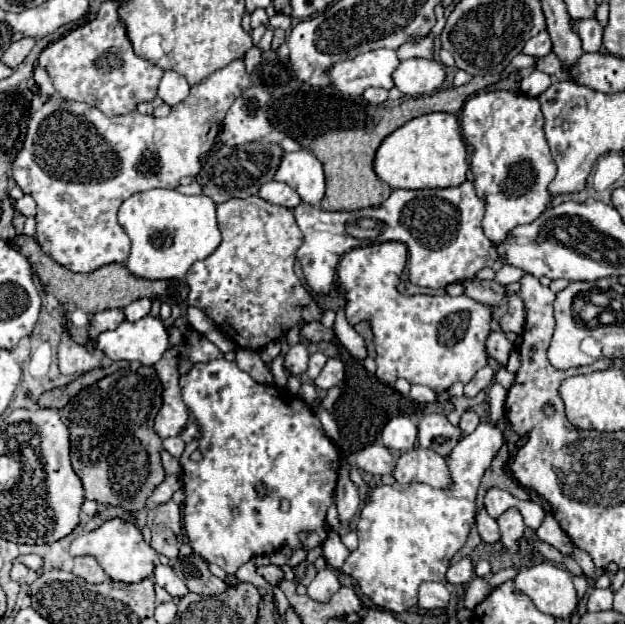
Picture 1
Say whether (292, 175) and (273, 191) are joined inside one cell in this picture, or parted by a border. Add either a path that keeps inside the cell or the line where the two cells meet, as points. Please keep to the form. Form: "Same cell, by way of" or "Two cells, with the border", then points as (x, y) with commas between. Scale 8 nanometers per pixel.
Two cells, with the border (274, 180), (287, 183), (287, 185), (290, 185), (293, 189), (295, 189), (295, 191), (297, 191), (302, 202)

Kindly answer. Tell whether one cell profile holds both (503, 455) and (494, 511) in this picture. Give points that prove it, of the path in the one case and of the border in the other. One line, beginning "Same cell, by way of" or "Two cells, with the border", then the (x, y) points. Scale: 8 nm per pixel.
Two cells, with the border (484, 508), (485, 493), (491, 487), (504, 489), (513, 495), (515, 499), (525, 502)

